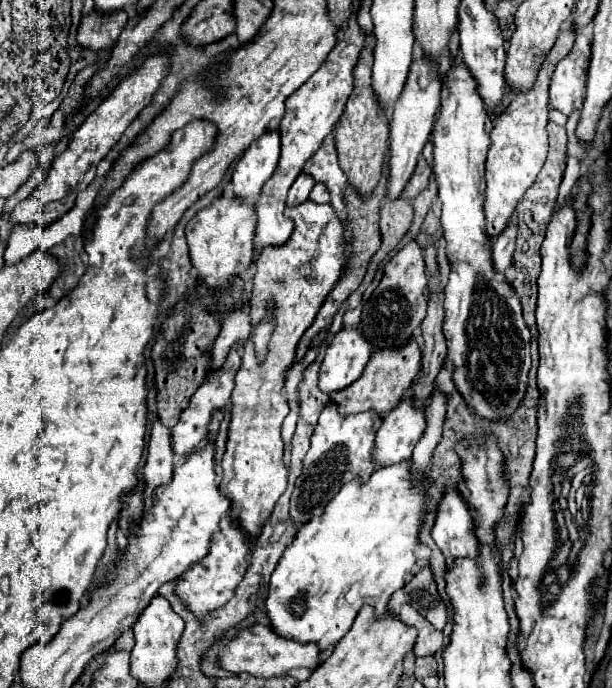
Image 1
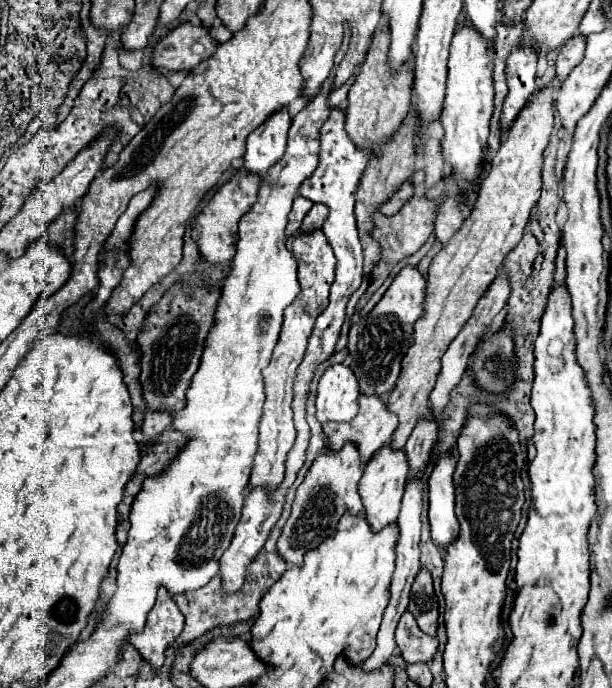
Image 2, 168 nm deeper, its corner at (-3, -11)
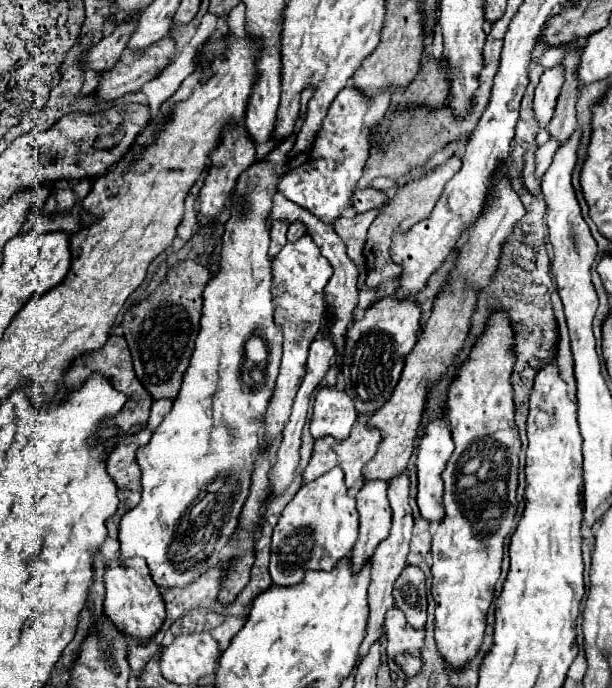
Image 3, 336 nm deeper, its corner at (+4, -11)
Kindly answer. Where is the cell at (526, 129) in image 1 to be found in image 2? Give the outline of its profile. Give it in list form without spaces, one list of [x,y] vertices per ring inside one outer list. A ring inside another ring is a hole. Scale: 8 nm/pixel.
[[[554,76],[554,80],[546,88],[536,90],[530,102],[520,110],[520,116],[500,140],[500,150],[490,164],[488,176],[480,184],[472,214],[430,264],[426,276],[424,316],[414,324],[414,344],[402,360],[400,378],[388,398],[388,408],[400,416],[400,424],[392,436],[394,448],[404,448],[418,418],[432,414],[428,394],[436,384],[442,354],[472,316],[476,302],[496,278],[498,266],[504,262],[506,254],[522,238],[530,210],[540,198],[544,150],[548,148],[550,134],[554,130],[554,92],[558,92],[560,86],[560,78]]]

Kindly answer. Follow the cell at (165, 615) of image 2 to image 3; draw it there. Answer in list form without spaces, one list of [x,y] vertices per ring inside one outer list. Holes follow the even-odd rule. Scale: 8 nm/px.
[[[115,556],[107,560],[105,566],[105,614],[117,628],[121,628],[121,632],[125,632],[125,636],[131,636],[139,642],[149,640],[165,620],[165,602],[159,594],[157,584],[151,580],[145,560],[129,558],[119,564],[119,558]]]

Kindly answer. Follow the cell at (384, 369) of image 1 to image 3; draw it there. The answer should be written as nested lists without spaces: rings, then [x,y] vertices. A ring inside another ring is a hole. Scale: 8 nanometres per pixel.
[[[357,422],[357,424],[353,426],[351,436],[349,436],[347,440],[343,440],[343,442],[339,442],[339,440],[335,440],[335,438],[329,438],[329,436],[327,436],[325,440],[317,440],[317,442],[315,442],[315,448],[313,448],[313,454],[311,454],[311,460],[309,460],[309,464],[307,464],[305,472],[303,472],[303,482],[301,482],[301,484],[307,484],[309,480],[315,480],[315,478],[319,478],[321,474],[329,472],[331,468],[339,466],[339,468],[343,470],[343,474],[345,474],[345,484],[347,484],[347,488],[351,488],[351,486],[361,478],[363,466],[375,456],[375,450],[377,450],[379,440],[381,440],[379,432],[373,430],[373,428],[367,428],[367,426],[361,424],[361,422]]]

